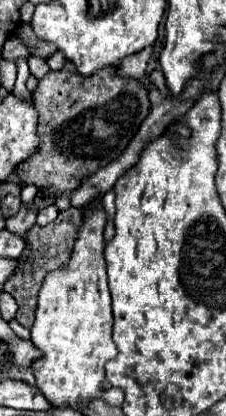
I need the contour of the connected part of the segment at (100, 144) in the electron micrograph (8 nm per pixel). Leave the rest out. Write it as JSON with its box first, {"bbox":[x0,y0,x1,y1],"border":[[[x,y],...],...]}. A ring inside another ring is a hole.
{"bbox":[17,62,149,192],"border":[[[67,62],[63,70],[49,72],[47,76],[41,78],[39,88],[33,92],[33,102],[39,112],[39,138],[41,146],[31,160],[19,164],[17,176],[25,184],[35,184],[37,188],[47,188],[55,186],[61,192],[73,192],[83,176],[89,176],[97,172],[101,166],[107,166],[123,148],[127,148],[129,140],[137,132],[139,124],[143,118],[149,114],[149,98],[147,98],[147,88],[135,80],[135,78],[121,78],[117,76],[115,66],[101,68],[99,72],[91,76],[81,76],[75,68],[73,62]]]}

